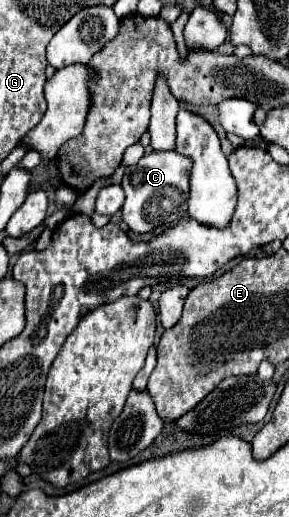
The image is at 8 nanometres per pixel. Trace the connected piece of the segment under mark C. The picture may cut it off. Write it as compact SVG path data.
M150 151L136 165L126 167L122 177L122 189L126 193L126 201L122 205L122 221L134 233L150 233L158 227L166 227L178 223L186 211L188 199L188 183L190 183L192 161L176 151Z

